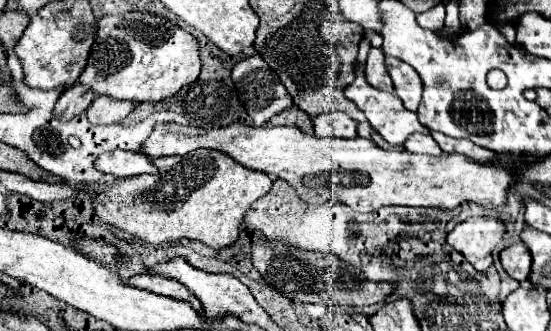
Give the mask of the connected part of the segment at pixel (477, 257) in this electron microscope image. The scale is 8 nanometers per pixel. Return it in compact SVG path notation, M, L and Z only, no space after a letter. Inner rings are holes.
M472 217L448 233L448 245L462 253L476 271L492 265L492 251L502 241L504 223L494 217Z

